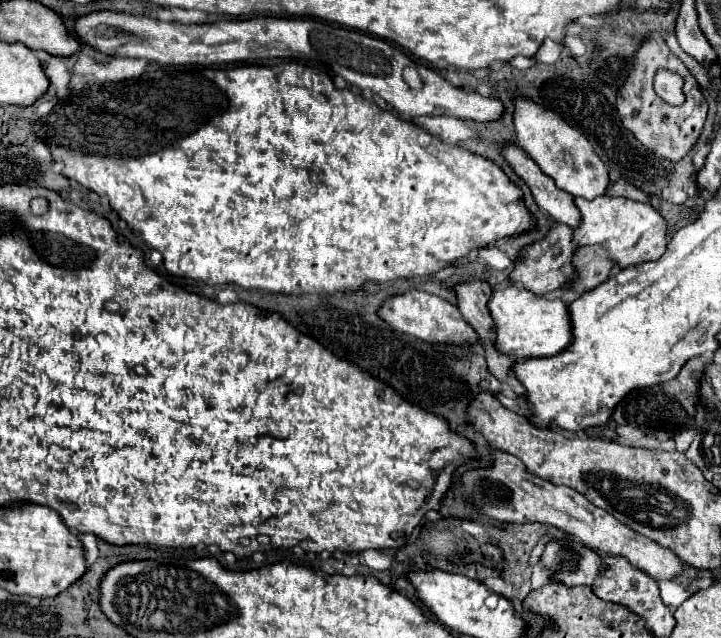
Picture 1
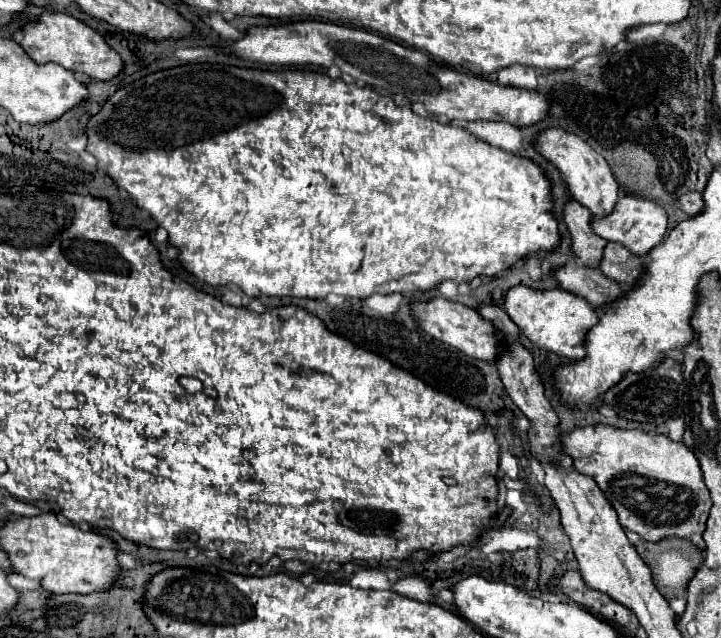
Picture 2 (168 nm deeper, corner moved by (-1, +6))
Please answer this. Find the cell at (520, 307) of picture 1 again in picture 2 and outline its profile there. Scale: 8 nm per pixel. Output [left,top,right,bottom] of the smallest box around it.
[504,284,598,360]

